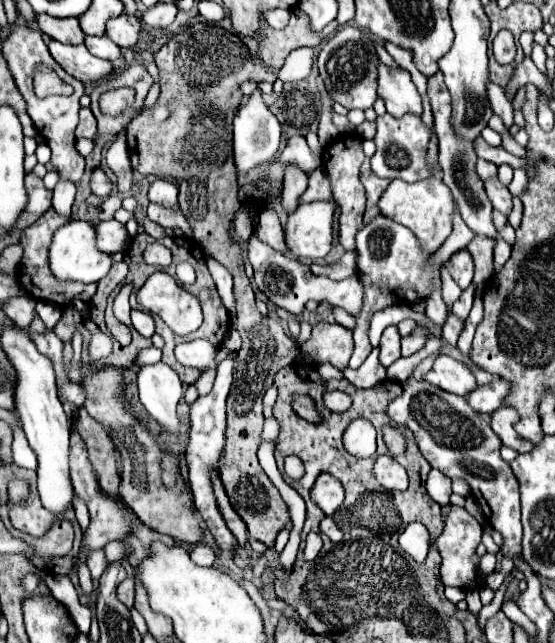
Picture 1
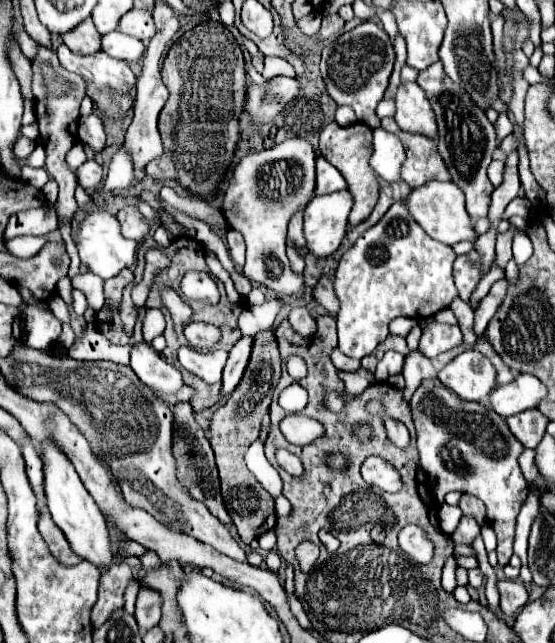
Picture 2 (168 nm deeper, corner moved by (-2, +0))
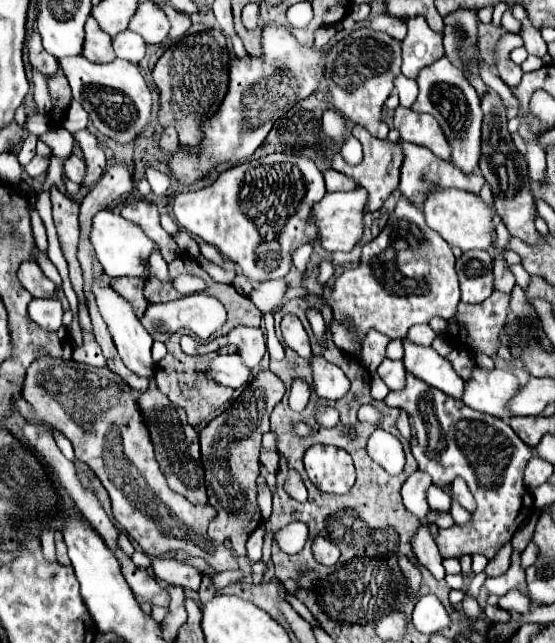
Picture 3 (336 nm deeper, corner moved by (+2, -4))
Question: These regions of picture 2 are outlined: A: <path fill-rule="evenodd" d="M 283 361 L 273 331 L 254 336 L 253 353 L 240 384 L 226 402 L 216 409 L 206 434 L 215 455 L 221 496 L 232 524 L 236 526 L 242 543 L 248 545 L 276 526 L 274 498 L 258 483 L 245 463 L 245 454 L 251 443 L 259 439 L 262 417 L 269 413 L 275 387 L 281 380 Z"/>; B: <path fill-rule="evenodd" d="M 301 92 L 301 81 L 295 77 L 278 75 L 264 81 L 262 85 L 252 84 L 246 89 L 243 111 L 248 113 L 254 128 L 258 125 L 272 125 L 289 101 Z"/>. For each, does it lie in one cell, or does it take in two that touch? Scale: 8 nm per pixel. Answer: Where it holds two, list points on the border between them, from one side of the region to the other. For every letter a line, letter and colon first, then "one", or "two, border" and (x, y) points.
A: one
B: one

